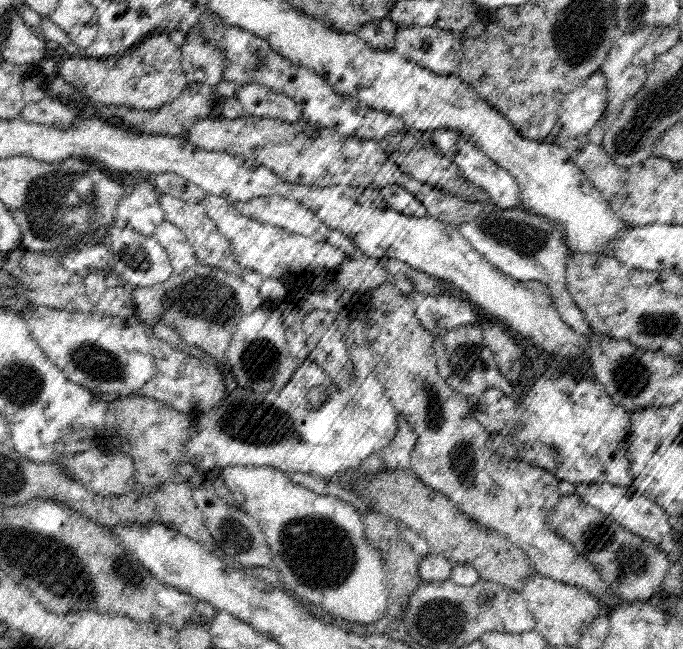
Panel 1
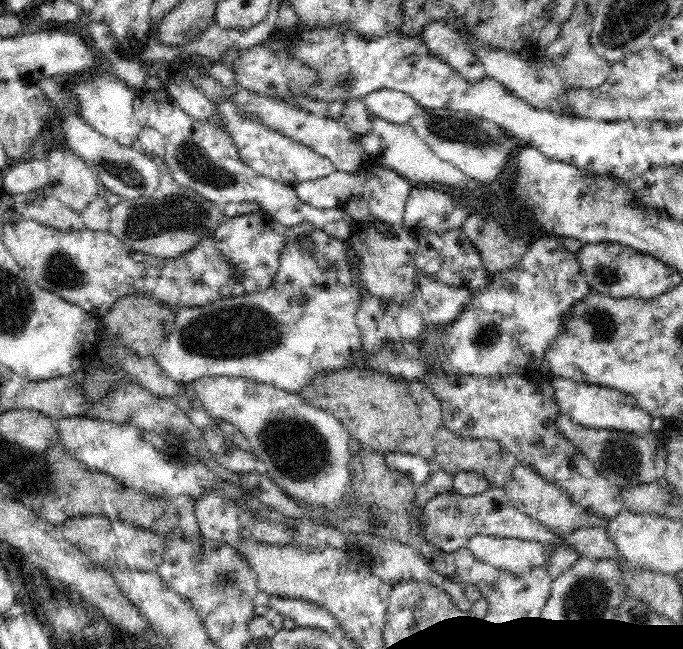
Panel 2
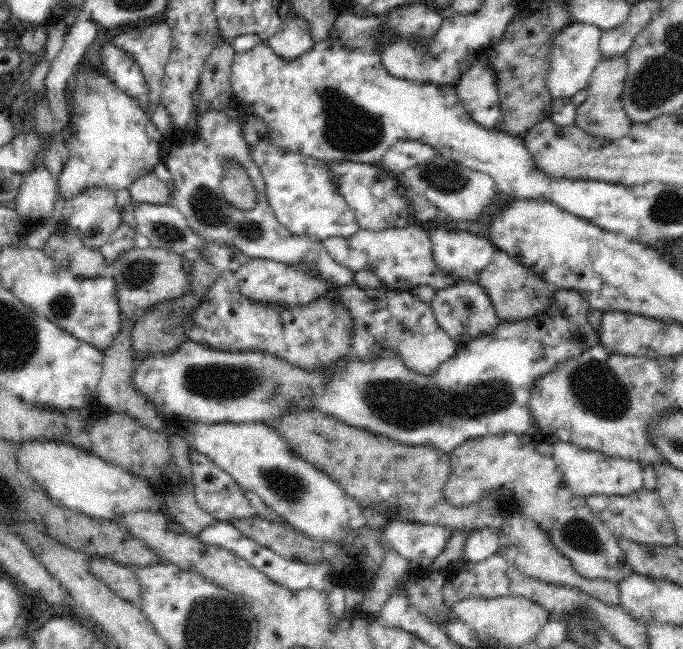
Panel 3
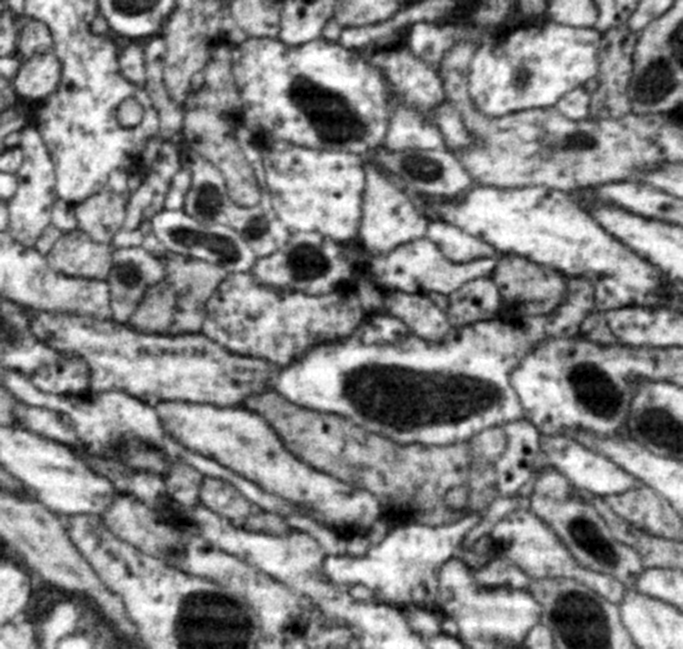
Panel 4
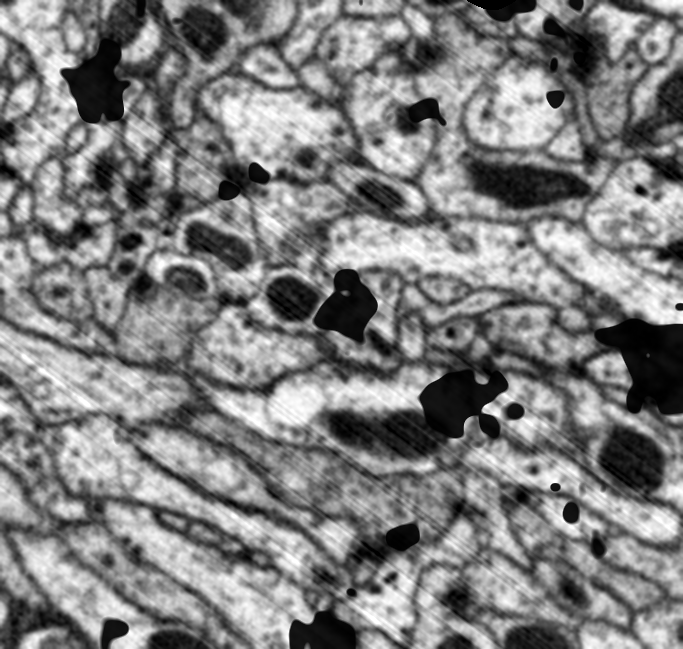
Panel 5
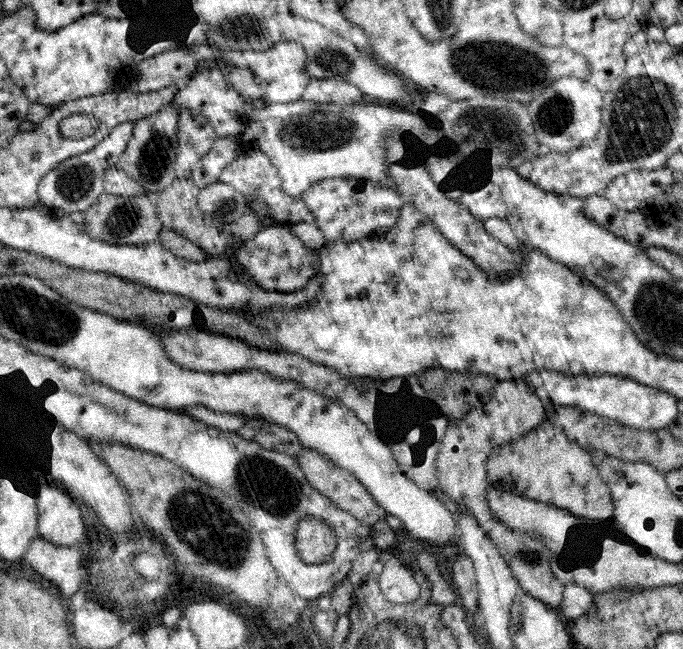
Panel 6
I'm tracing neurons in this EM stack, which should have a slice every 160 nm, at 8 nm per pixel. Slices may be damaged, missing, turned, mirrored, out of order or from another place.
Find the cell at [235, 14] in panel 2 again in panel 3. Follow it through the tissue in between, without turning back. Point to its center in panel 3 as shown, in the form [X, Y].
[294, 39]

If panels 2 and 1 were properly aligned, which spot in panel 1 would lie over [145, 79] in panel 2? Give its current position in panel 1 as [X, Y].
[165, 164]

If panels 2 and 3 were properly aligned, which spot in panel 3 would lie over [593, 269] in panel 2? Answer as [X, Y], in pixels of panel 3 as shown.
[604, 337]

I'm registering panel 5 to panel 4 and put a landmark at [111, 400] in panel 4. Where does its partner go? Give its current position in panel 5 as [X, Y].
[88, 435]

